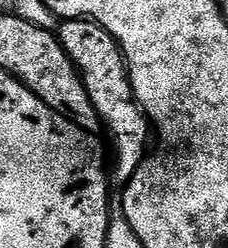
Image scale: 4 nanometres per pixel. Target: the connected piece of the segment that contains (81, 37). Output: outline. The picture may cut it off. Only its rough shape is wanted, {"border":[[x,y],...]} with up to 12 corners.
{"border":[[91,18],[58,37],[112,133],[116,166],[142,164],[150,123],[120,43]]}

